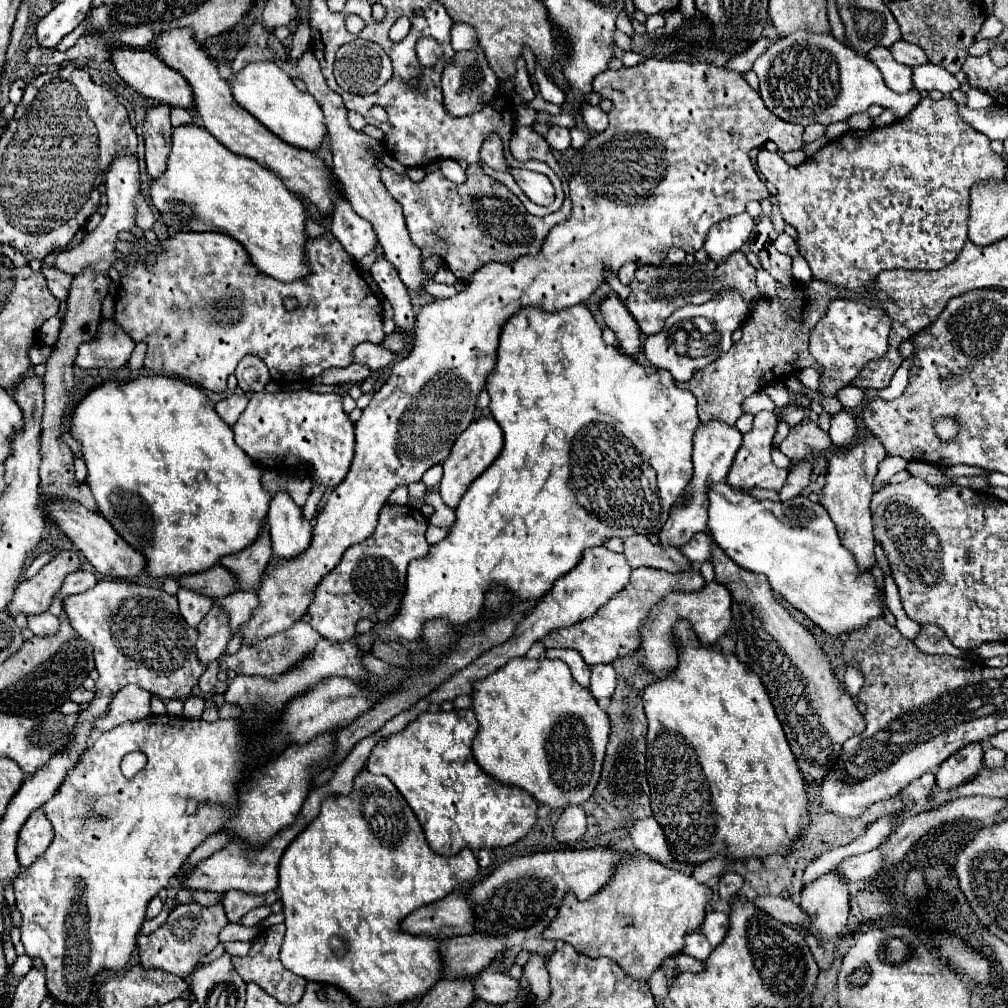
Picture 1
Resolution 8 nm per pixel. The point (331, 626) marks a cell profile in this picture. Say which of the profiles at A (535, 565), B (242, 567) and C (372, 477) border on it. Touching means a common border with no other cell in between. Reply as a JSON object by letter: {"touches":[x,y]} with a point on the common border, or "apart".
{"A":{"touches":[405,587]},"B":"apart","C":{"touches":[342,556]}}

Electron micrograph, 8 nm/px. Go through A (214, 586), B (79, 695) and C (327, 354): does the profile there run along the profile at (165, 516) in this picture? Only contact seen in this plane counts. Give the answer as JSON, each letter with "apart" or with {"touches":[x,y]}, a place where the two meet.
{"A":{"touches":[199,571]},"B":"apart","C":{"touches":[182,379]}}

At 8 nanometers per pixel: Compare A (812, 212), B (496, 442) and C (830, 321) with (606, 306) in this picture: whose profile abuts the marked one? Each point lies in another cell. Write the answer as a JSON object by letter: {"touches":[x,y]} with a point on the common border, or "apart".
{"A":"apart","B":"apart","C":"apart"}

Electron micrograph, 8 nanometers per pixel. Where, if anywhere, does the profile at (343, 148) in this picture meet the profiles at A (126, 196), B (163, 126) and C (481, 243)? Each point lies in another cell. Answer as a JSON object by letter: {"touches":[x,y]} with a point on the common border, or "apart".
{"A":"apart","B":"apart","C":{"touches":[402,211]}}

